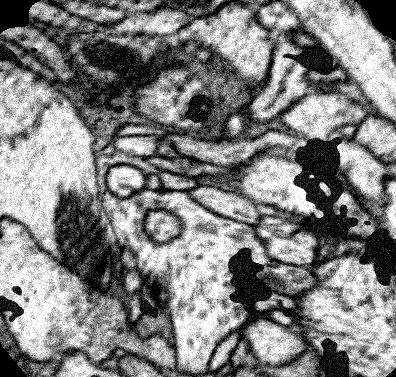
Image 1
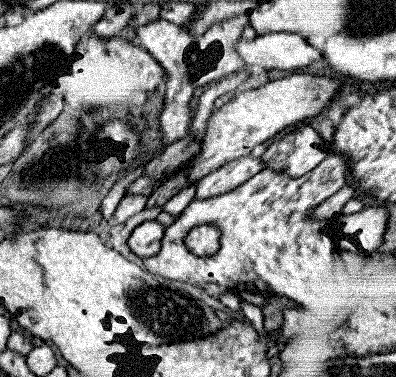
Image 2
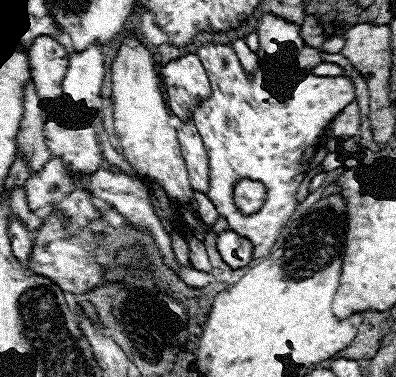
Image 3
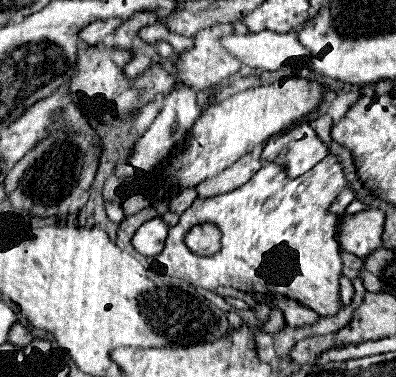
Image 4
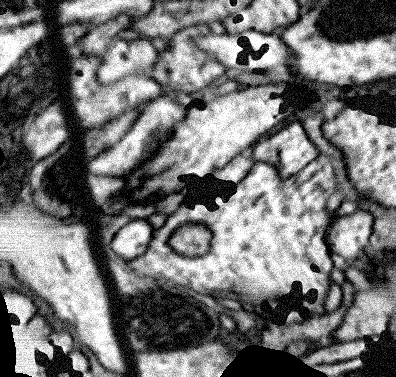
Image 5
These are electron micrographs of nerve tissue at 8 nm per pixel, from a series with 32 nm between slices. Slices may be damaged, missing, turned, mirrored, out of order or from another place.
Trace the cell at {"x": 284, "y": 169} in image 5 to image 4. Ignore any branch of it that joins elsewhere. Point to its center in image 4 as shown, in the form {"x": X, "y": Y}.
{"x": 300, "y": 151}

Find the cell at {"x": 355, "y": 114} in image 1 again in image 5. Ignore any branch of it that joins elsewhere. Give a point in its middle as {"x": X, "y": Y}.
{"x": 186, "y": 69}

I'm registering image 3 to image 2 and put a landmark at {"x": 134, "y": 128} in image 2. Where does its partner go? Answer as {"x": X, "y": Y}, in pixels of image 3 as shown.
{"x": 124, "y": 236}

